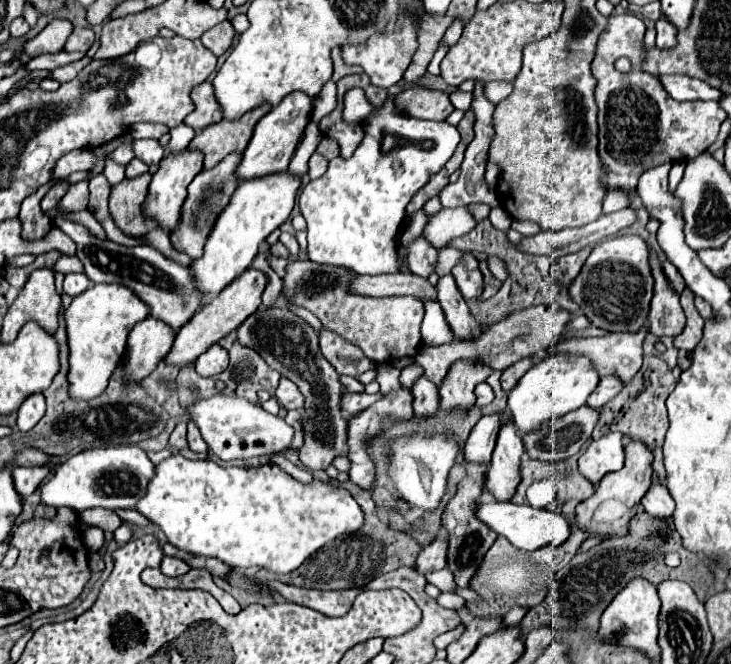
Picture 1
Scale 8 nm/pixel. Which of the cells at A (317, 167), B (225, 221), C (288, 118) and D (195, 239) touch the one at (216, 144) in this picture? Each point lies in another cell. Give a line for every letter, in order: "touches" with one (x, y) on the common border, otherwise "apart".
A: apart
B: apart
C: touches (255, 125)
D: touches (221, 159)

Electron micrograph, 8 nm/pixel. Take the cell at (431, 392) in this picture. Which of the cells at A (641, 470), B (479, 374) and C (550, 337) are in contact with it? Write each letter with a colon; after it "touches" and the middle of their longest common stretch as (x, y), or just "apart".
A: apart
B: touches (439, 397)
C: touches (430, 380)

